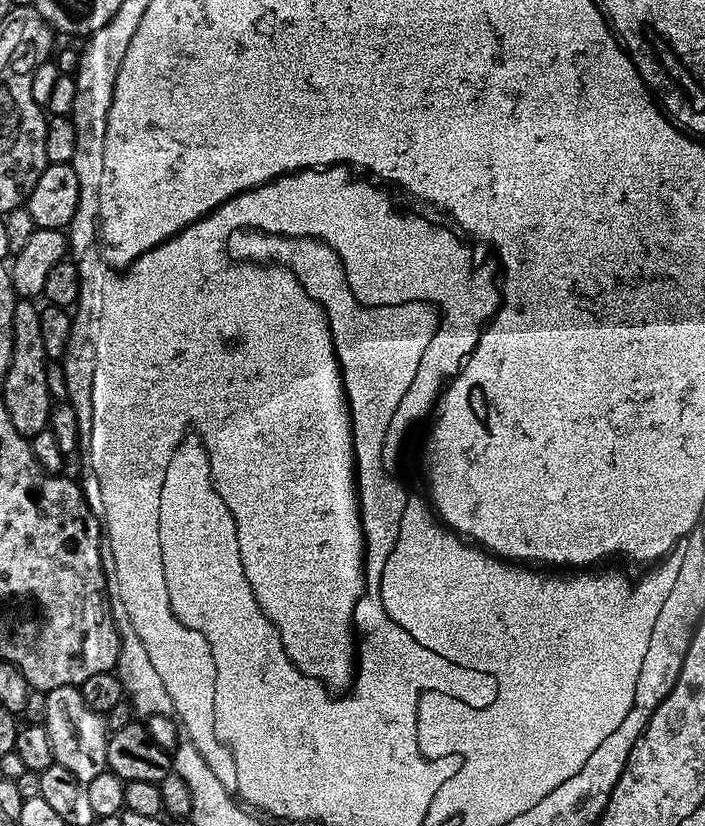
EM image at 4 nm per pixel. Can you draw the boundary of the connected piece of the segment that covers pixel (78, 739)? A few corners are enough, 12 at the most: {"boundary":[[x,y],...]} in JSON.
{"boundary":[[77,685],[47,692],[55,763],[88,784],[108,768],[108,725]]}

